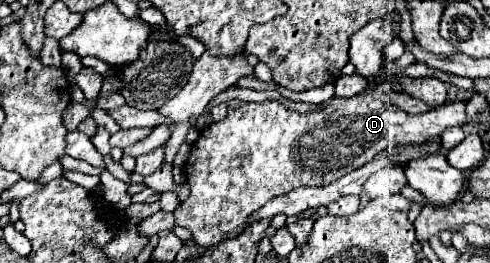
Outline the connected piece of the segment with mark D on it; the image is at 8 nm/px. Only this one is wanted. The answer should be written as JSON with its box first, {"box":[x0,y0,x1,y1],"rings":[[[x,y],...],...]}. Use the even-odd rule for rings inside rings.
{"box":[174,83,466,247],"rings":[[[378,83],[372,85],[368,91],[348,99],[332,97],[330,101],[318,105],[316,111],[308,113],[292,111],[280,101],[272,99],[264,103],[244,103],[238,109],[230,109],[222,121],[212,123],[192,145],[190,157],[184,165],[186,183],[190,185],[190,197],[184,203],[180,203],[180,207],[174,211],[176,223],[192,231],[194,241],[198,241],[198,245],[216,247],[220,241],[234,239],[240,233],[244,233],[246,217],[258,211],[266,201],[282,193],[290,193],[290,189],[328,185],[354,171],[356,167],[366,165],[390,145],[424,143],[440,135],[446,127],[460,125],[466,119],[464,101],[446,103],[422,115],[408,115],[390,101],[390,93],[390,83]]]}

